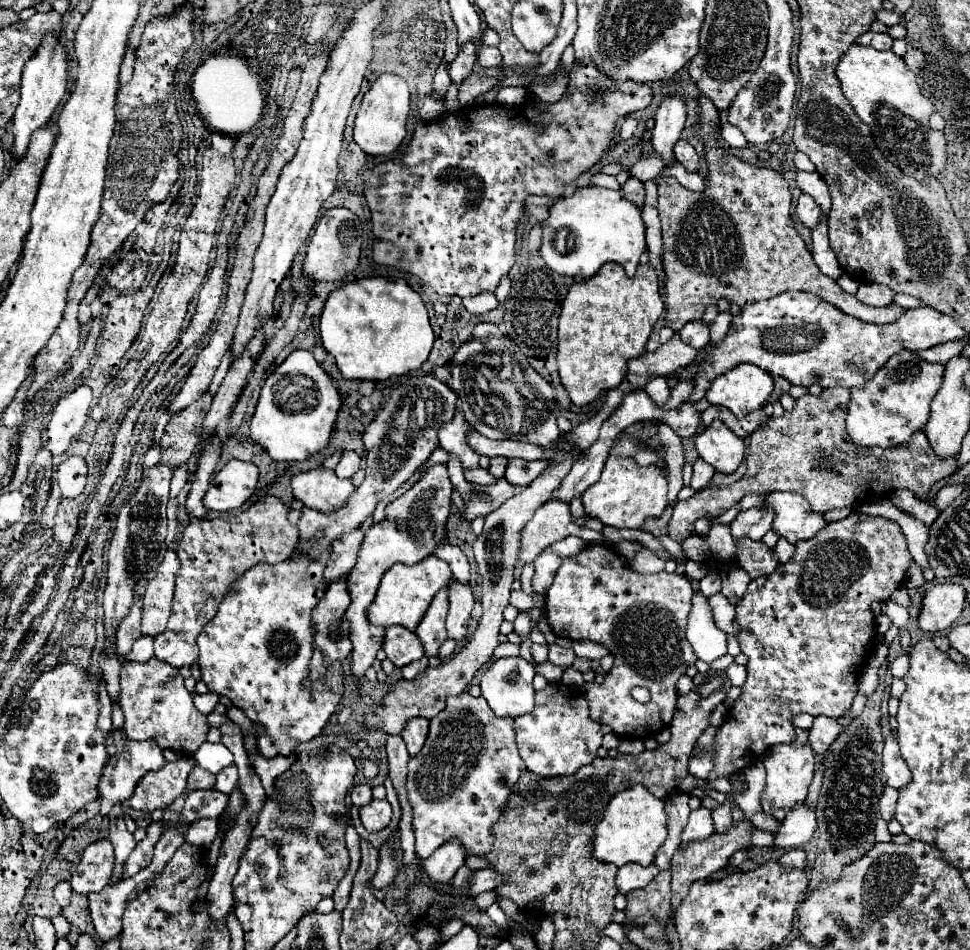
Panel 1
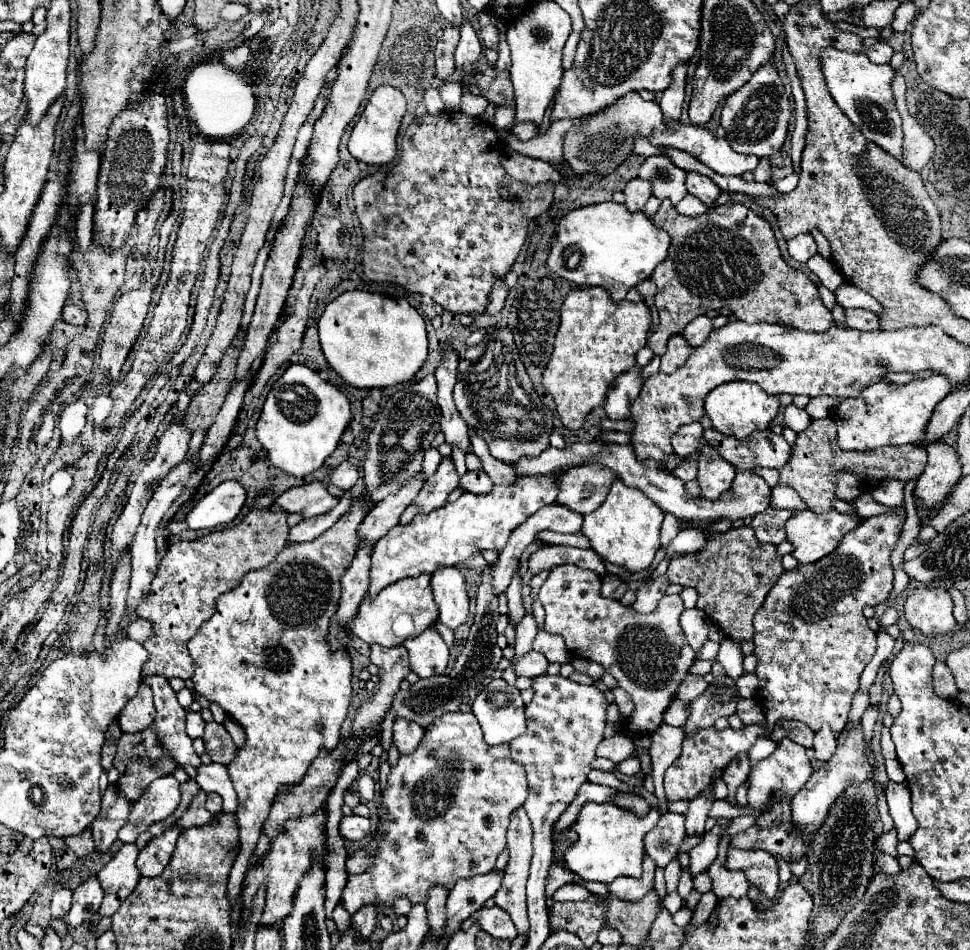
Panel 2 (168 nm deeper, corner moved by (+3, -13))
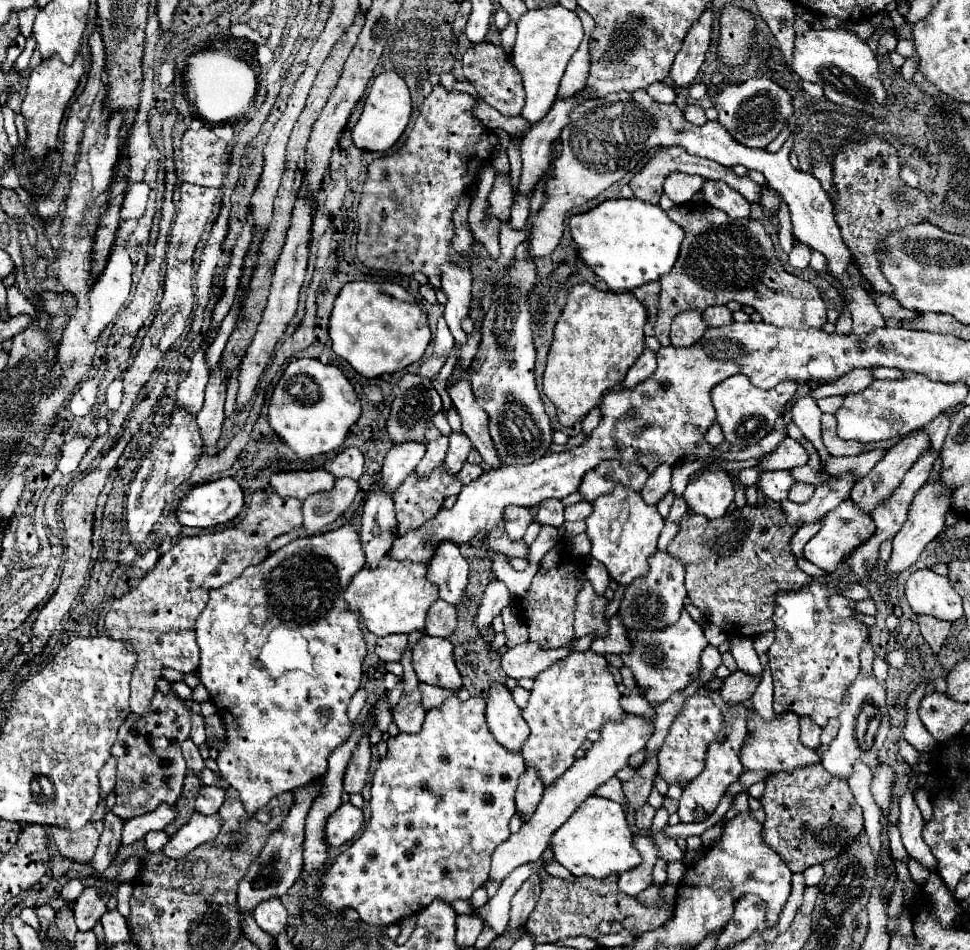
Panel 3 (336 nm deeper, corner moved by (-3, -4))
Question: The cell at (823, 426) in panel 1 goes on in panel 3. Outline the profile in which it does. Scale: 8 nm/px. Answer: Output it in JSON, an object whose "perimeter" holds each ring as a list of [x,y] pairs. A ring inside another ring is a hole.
{"perimeter":[[[830,413],[822,415],[822,441],[830,455],[846,457],[846,455],[860,455],[864,453],[864,443],[848,443],[836,435],[836,417]]]}

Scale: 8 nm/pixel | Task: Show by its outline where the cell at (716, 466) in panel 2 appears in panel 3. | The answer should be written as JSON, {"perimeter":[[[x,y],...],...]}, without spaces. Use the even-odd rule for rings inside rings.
{"perimeter":[[[718,467],[704,469],[702,473],[690,477],[682,497],[692,513],[706,519],[718,519],[726,515],[730,503],[734,501],[734,485],[730,473]]]}

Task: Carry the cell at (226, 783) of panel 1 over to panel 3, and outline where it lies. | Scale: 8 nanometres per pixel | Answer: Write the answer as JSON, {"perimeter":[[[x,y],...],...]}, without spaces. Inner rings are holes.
{"perimeter":[[[202,785],[196,797],[196,811],[202,815],[214,815],[218,813],[220,805],[224,801],[224,789],[218,785]]]}

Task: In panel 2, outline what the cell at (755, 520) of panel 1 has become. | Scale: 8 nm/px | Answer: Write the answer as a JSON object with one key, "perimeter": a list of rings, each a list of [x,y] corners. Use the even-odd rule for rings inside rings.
{"perimeter":[[[766,508],[764,512],[752,518],[750,528],[754,530],[760,544],[780,544],[782,540],[786,540],[784,524],[788,518],[790,518],[790,510]]]}

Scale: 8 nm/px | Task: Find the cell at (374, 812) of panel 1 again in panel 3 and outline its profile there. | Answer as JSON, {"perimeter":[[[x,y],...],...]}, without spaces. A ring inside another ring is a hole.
{"perimeter":[[[342,803],[328,819],[324,825],[324,841],[328,847],[340,847],[344,843],[348,843],[356,831],[362,827],[364,823],[364,815],[362,809],[350,805],[350,803]]]}

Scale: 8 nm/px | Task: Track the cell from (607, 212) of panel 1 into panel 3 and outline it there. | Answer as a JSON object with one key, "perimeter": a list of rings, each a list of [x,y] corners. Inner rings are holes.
{"perimeter":[[[608,199],[588,213],[570,217],[570,231],[580,259],[608,283],[610,291],[632,291],[644,283],[658,281],[674,267],[680,253],[680,243],[684,239],[684,231],[668,219],[660,205],[650,205],[640,199]]]}

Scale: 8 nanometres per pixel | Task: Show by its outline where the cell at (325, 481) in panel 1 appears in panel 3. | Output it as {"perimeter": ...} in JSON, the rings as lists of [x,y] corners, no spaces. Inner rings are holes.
{"perimeter":[[[312,469],[312,471],[278,471],[272,473],[270,485],[280,497],[296,497],[306,499],[318,491],[330,491],[334,487],[336,477],[326,469]]]}

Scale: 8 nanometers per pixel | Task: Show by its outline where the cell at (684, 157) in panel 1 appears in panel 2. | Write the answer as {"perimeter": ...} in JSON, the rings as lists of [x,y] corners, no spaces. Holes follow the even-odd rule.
{"perimeter":[[[686,172],[686,190],[708,206],[714,204],[720,194],[720,188],[708,176],[702,176],[698,172]]]}

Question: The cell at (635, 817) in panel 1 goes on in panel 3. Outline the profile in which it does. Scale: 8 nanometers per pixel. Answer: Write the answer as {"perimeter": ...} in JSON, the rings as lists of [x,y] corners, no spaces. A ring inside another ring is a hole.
{"perimeter":[[[588,797],[576,813],[552,835],[550,849],[554,859],[564,865],[574,877],[590,875],[596,879],[604,879],[610,873],[624,873],[636,865],[640,865],[640,855],[632,847],[632,831],[626,821],[626,813],[620,803],[602,799],[602,797]]]}

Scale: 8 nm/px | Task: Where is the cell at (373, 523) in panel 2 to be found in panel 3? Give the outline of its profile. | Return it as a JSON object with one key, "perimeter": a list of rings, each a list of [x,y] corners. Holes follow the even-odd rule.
{"perimeter":[[[440,435],[438,439],[428,441],[426,455],[424,455],[424,459],[420,461],[420,465],[416,467],[416,473],[418,473],[418,475],[428,475],[428,471],[432,471],[432,467],[436,467],[436,465],[440,465],[440,463],[444,461],[446,451],[448,451],[448,437]]]}

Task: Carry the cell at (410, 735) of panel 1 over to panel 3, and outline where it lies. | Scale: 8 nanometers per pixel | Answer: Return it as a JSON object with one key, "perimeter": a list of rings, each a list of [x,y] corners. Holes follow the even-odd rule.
{"perimeter":[[[418,689],[404,693],[400,701],[392,707],[392,717],[402,733],[420,731],[426,717],[426,711],[422,707],[422,693]]]}

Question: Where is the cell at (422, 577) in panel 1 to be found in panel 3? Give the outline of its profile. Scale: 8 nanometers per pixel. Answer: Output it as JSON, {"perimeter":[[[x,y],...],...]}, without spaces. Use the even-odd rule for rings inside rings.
{"perimeter":[[[386,555],[380,559],[376,569],[370,569],[366,565],[352,577],[346,589],[346,601],[352,609],[360,613],[368,631],[372,631],[376,637],[424,631],[426,611],[438,599],[438,591],[436,587],[432,587],[432,583],[424,579],[424,571],[428,571],[426,563],[396,561]]]}

